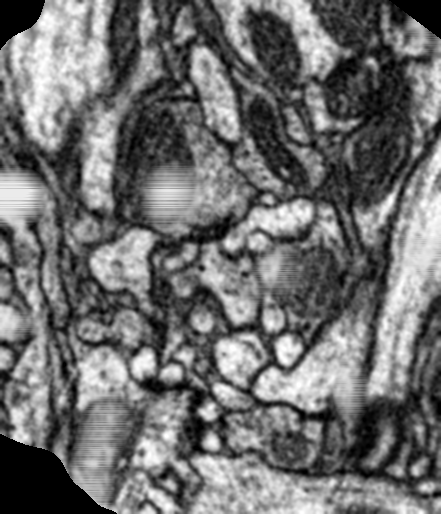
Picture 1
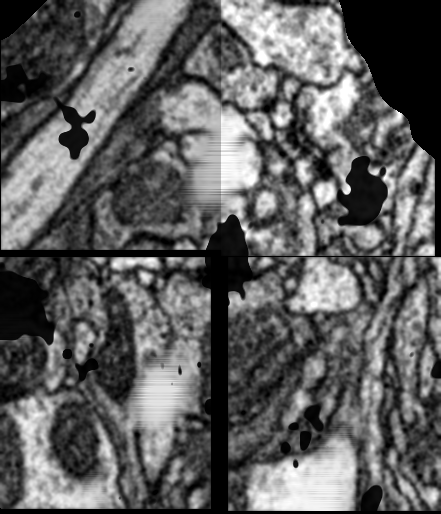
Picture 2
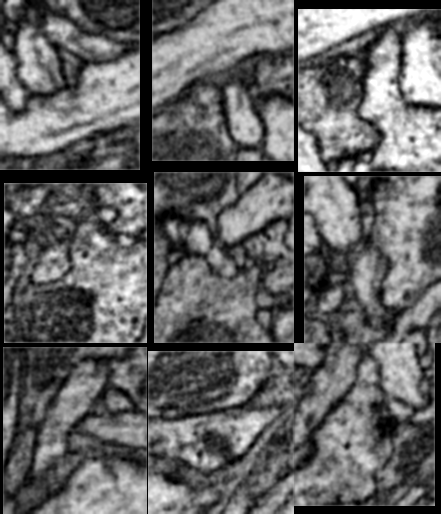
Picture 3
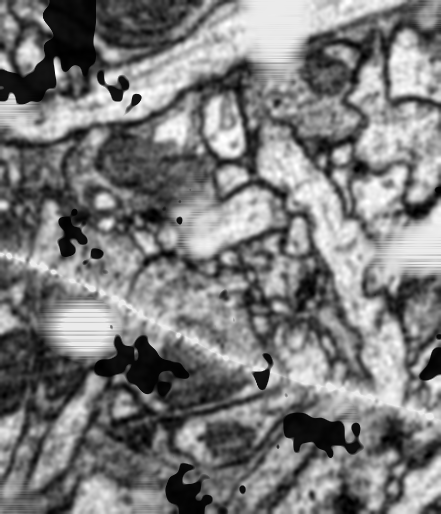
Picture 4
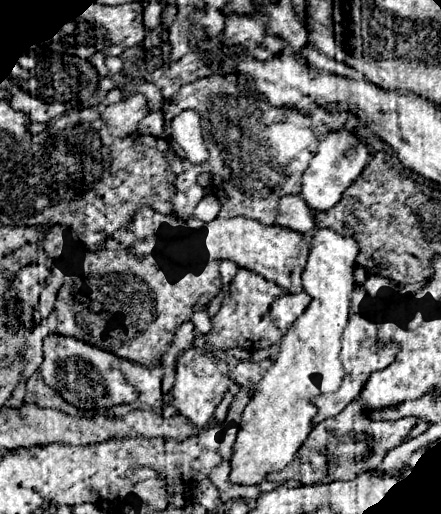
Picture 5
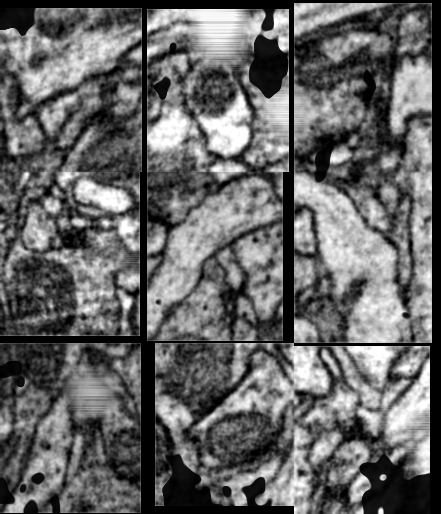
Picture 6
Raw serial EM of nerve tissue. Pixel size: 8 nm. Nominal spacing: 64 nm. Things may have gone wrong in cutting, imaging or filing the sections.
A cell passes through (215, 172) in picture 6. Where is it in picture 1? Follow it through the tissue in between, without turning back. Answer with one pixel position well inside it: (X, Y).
(271, 321)

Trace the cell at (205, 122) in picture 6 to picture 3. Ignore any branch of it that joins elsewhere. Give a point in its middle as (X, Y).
(244, 126)

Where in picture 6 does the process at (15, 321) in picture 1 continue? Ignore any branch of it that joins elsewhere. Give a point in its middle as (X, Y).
(380, 327)

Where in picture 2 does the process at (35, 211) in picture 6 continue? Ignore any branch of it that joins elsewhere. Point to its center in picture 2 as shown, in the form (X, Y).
(84, 333)

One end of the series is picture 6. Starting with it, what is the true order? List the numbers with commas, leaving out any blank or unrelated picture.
6, 5, 4, 3, 2, 1

